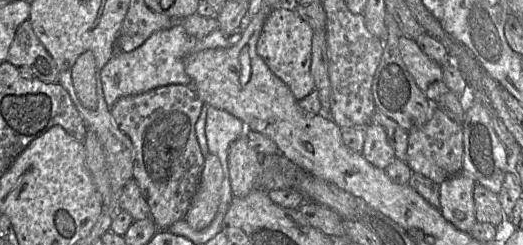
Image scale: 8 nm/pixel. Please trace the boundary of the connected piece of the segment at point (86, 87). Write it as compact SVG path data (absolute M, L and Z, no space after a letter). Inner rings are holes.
M93 52L82 53L75 61L71 76L76 94L84 107L94 109L97 105L96 60Z

